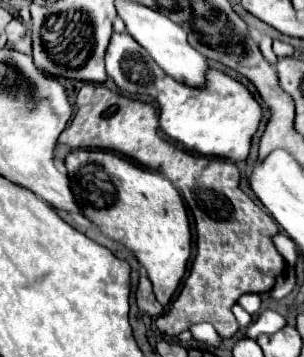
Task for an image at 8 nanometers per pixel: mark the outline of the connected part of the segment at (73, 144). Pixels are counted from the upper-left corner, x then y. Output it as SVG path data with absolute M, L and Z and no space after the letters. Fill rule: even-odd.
M84 84L76 96L76 114L70 122L70 126L60 134L60 142L68 144L70 148L106 148L114 150L118 154L124 154L142 166L150 170L162 172L174 188L182 194L182 198L188 202L188 208L194 216L196 232L198 232L198 254L194 258L190 276L184 282L184 288L180 296L166 308L162 316L156 318L156 326L166 336L178 336L180 332L188 330L192 324L210 322L222 338L232 338L238 332L238 322L234 322L232 306L238 302L238 298L246 292L264 294L270 292L276 276L284 274L288 264L282 258L282 254L276 250L272 236L280 232L280 226L274 222L270 214L266 214L254 200L240 188L240 170L232 160L224 158L206 158L190 154L188 150L182 150L174 146L172 142L164 140L158 134L158 112L150 102L140 102L122 96L120 92L114 92L100 84Z

